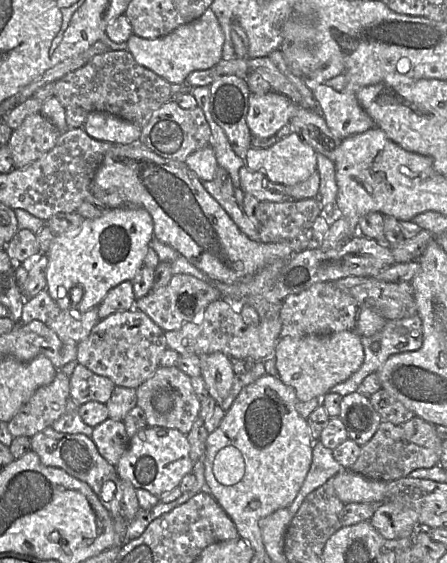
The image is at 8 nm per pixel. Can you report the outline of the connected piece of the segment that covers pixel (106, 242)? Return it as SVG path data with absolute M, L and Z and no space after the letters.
M112 208L96 219L85 219L77 228L58 234L47 252L47 291L60 310L84 313L97 307L108 291L124 281L132 281L144 265L153 235L153 221L143 208Z

